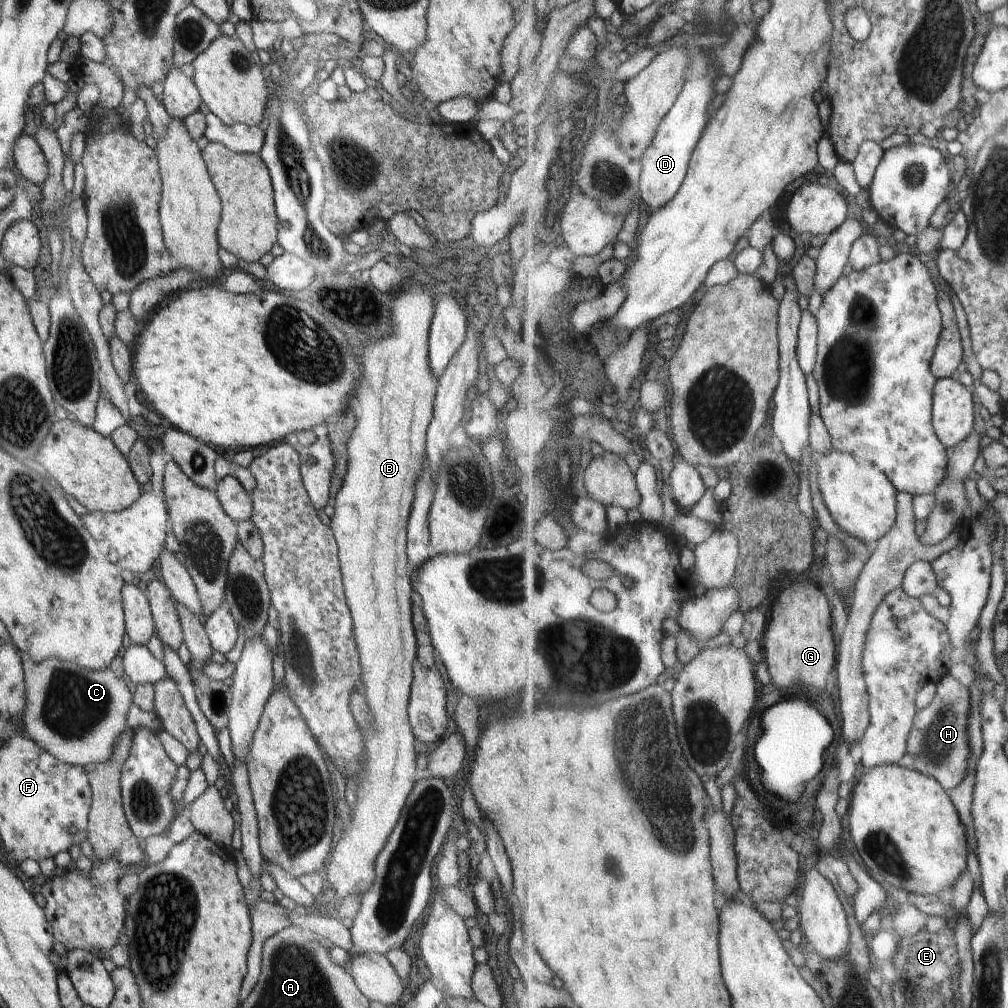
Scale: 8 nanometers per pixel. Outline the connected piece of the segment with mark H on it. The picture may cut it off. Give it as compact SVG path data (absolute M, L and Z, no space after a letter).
M951 674L938 681L936 700L919 711L910 735L909 753L918 771L938 779L949 792L966 781L970 773L972 745L970 744L970 716L972 716L972 687L962 684Z

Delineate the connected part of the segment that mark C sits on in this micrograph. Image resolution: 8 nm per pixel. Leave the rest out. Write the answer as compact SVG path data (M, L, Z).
M20 653L22 658L24 682L26 688L26 706L24 712L20 714L18 728L32 738L40 748L50 752L52 756L81 767L88 764L98 764L106 762L112 758L111 749L114 740L128 726L126 717L130 704L132 704L131 684L126 678L116 676L109 668L103 671L85 669L70 661L61 661L57 658L36 663L28 654Z

